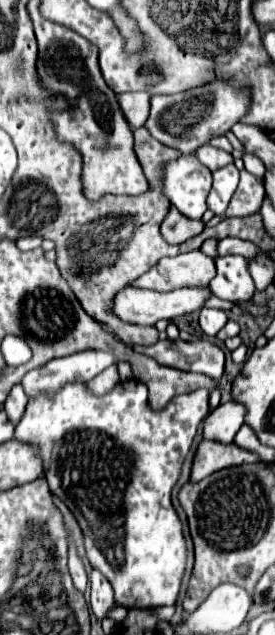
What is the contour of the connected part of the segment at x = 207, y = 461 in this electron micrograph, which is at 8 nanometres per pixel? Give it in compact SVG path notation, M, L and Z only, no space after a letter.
M203 440L197 448L197 454L195 454L191 480L199 482L217 470L229 468L229 466L239 466L239 464L251 464L257 460L259 460L259 456L255 452L239 448L233 442L221 444L215 440Z

